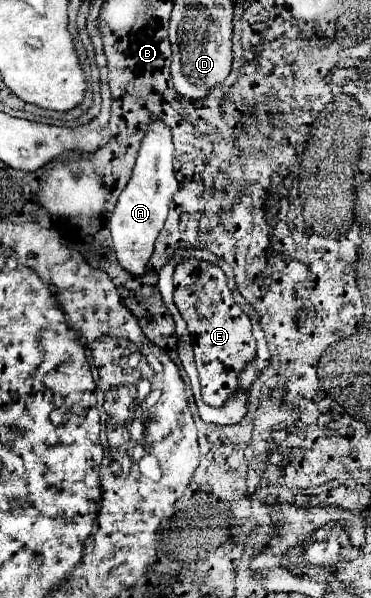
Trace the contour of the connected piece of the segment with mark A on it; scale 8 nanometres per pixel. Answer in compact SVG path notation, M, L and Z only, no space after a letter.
M150 115L146 125L144 139L140 143L138 159L132 171L132 177L126 189L120 193L114 215L110 219L112 243L118 257L118 263L130 271L132 275L142 275L144 267L154 251L154 241L164 227L168 217L168 207L178 191L178 181L174 177L174 145L172 145L172 131L170 127L156 115Z

